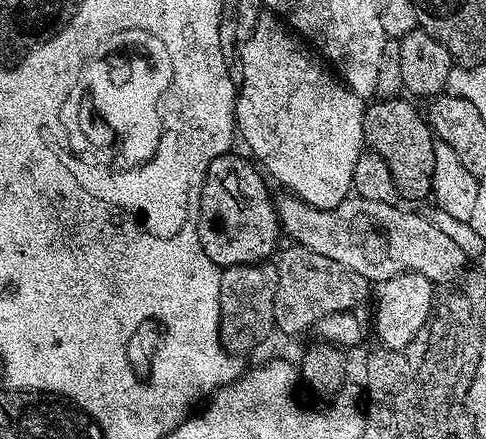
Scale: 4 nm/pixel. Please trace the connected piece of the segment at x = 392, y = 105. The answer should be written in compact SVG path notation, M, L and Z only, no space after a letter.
M402 95L371 100L366 105L362 124L365 148L371 153L380 155L380 159L388 163L388 171L392 171L396 191L403 202L429 198L433 187L433 172L436 169L434 130L430 128L423 110L421 113L413 104L417 105Z

